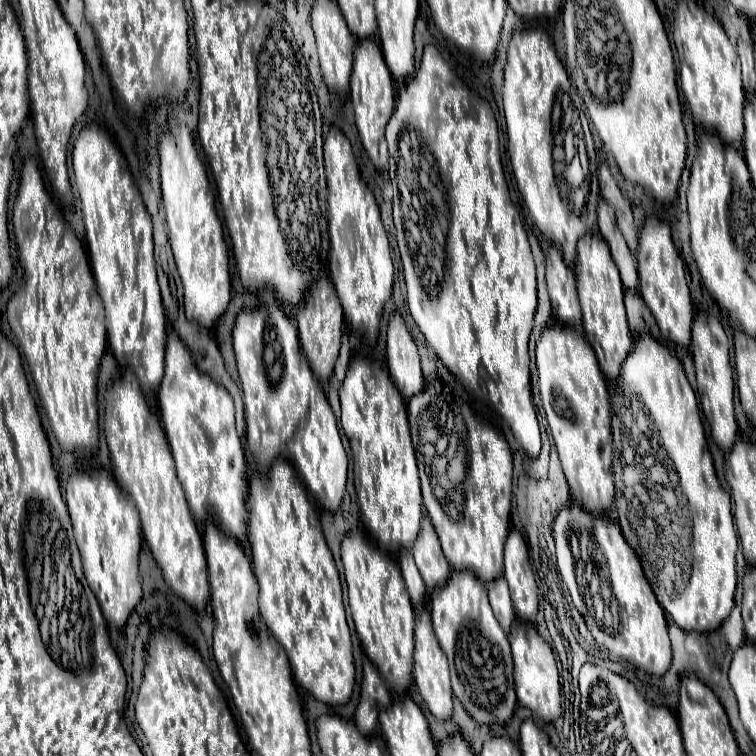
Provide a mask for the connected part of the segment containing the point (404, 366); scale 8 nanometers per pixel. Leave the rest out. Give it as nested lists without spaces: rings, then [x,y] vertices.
[[[394,313],[388,325],[386,361],[388,361],[388,373],[396,389],[404,397],[404,401],[418,395],[424,389],[424,377],[420,369],[418,351],[400,313]]]

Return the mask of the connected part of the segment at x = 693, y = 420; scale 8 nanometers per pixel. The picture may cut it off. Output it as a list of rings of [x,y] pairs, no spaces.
[[[648,333],[640,335],[632,353],[626,357],[620,373],[620,387],[626,395],[636,395],[644,403],[648,419],[674,463],[680,487],[684,495],[688,495],[688,511],[692,517],[692,563],[688,579],[684,579],[684,593],[676,593],[676,599],[668,599],[662,609],[684,631],[714,631],[728,619],[734,605],[738,539],[732,523],[730,495],[720,487],[706,447],[696,395],[678,357]]]

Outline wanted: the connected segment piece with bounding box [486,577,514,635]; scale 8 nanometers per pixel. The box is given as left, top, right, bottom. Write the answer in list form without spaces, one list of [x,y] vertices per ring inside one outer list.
[[[504,577],[496,579],[496,583],[488,583],[488,597],[490,597],[490,605],[492,611],[500,623],[500,627],[504,629],[504,633],[510,633],[512,621],[514,621],[514,607],[510,601],[510,593],[508,593],[508,583]]]

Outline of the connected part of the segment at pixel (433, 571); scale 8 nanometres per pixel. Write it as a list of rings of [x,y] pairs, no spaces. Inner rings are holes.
[[[428,517],[422,519],[422,529],[412,547],[412,553],[428,591],[442,587],[448,581],[450,565],[440,551],[440,541],[436,539],[436,531],[432,531],[432,523],[428,523]]]

